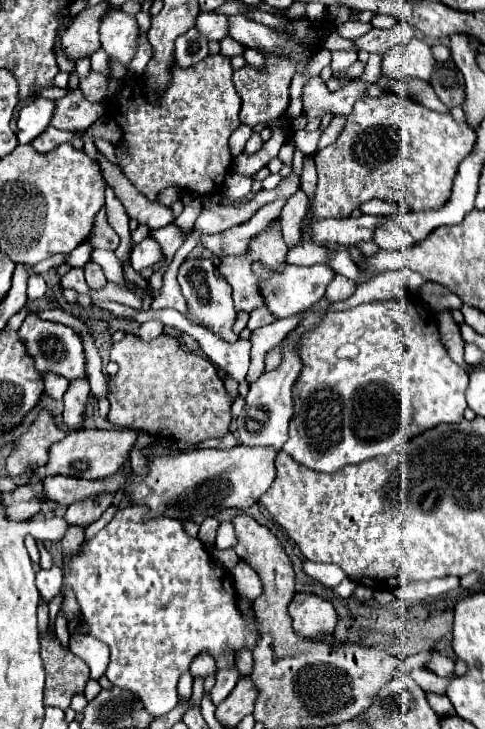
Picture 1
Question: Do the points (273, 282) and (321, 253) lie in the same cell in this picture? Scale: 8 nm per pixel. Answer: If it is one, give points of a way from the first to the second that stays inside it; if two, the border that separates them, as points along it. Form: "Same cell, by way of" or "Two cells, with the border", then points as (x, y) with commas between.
Two cells, with the border (287, 264), (297, 266), (310, 266), (320, 263), (328, 264)

